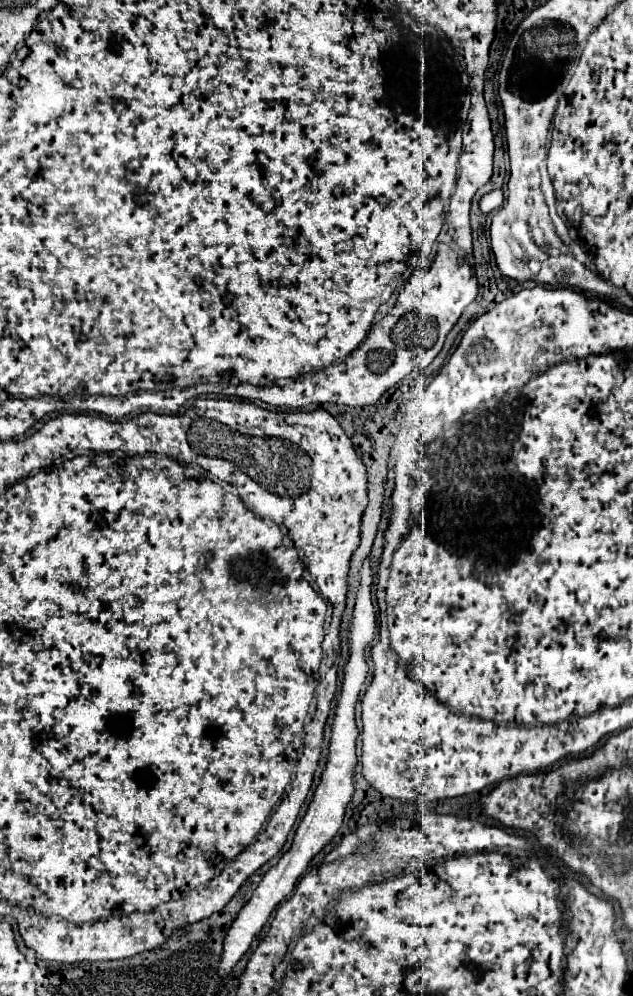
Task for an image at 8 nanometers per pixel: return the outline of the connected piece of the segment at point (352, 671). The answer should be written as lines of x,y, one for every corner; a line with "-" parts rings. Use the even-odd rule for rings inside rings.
370,560
364,562
362,570
360,570
360,594
354,606
354,620
352,620
352,630
350,630
350,660
344,668
344,684
342,684
342,696
338,700
338,708
336,708
336,720
332,724
332,740
330,740
330,754
328,754
328,762
326,762
326,770
322,774
322,780
314,792
314,800
308,806
308,812
304,816
304,820
300,822
296,836
294,836
294,844
292,848
280,858
280,862
270,868
264,878
260,880
258,888
254,890
252,898
248,900
248,904
240,910
238,918
234,920
232,928
228,930
226,938
224,938
224,950
222,950
222,958
216,966
216,974
218,978
226,978
230,974
230,970
234,968
234,964
246,954
246,950
250,948
254,936
262,930
262,926
266,924
270,912
276,908
276,904
280,904
286,896
290,896
290,892
294,890
298,878
304,874
304,870
308,868
310,860
334,838
334,834
338,832
338,828
342,826
342,818
344,818
344,810
348,806
348,802
352,800
354,794
354,768
356,768
356,736
358,736
358,728
354,722
354,708
358,702
358,694
360,688
366,680
368,674
368,664
364,660
364,648
372,642
374,632
376,632
376,616
374,616
374,608
372,608
372,600
370,600
370,584
372,584
372,572
370,572

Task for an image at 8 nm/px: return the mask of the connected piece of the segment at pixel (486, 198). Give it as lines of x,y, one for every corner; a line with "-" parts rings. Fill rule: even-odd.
492,190
492,192
488,192
488,194
482,196
482,200
480,200
480,210
482,210
484,214
490,214
490,212
498,210
498,208
502,206
502,202
504,202
502,190

